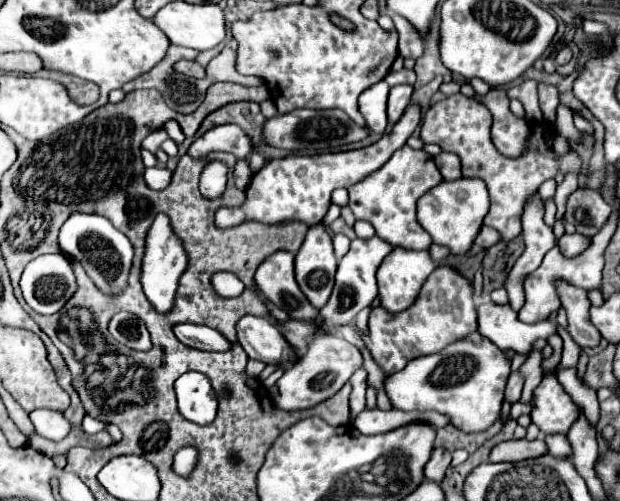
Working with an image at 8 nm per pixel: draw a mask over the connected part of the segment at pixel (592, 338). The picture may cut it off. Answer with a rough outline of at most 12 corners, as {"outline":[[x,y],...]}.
{"outline":[[564,280],[555,286],[568,318],[568,332],[582,348],[596,346],[586,290]]}

